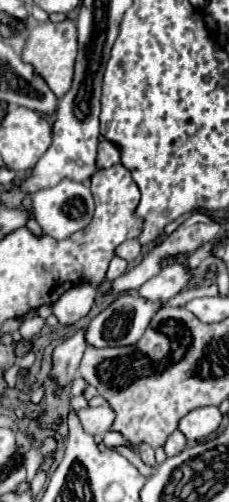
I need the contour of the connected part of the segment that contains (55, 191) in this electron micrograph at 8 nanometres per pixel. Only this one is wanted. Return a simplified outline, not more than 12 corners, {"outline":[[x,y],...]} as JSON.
{"outline":[[75,180],[33,194],[45,234],[69,238],[93,216],[89,188]]}

